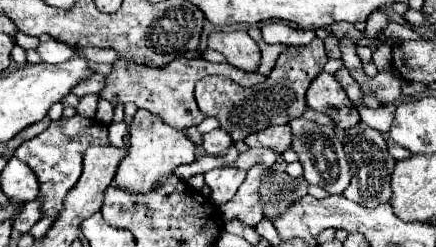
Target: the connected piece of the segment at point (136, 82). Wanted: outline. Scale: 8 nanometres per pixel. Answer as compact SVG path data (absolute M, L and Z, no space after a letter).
M179 57L163 69L151 69L151 67L129 63L129 61L123 61L123 59L115 61L111 67L113 69L105 77L105 87L99 93L99 97L107 99L113 105L135 103L137 107L159 115L167 125L173 125L177 129L197 127L205 119L205 115L197 109L197 103L195 103L195 97L193 97L193 77L225 75L225 77L233 79L235 83L243 85L243 87L253 87L253 85L257 85L265 79L265 75L261 75L261 73L243 73L243 71L229 67L227 63L211 63L203 57L199 57L199 59Z

